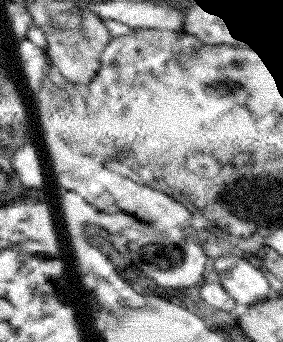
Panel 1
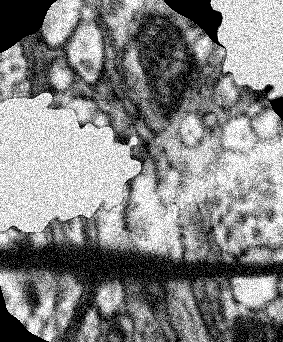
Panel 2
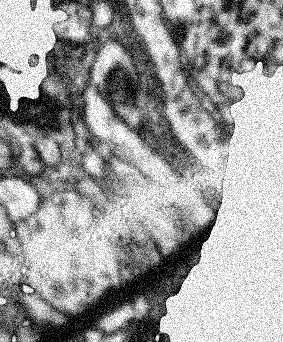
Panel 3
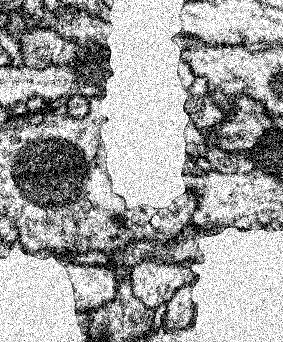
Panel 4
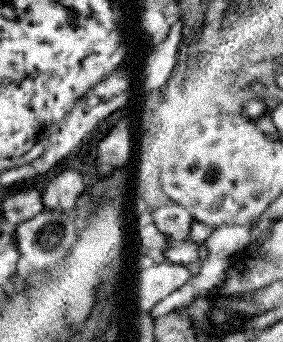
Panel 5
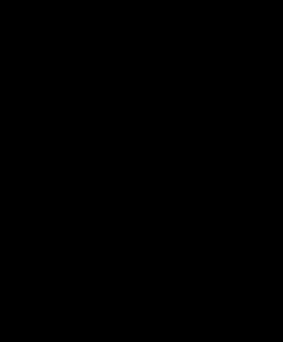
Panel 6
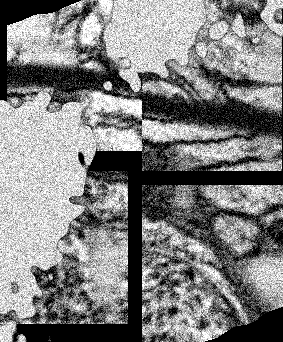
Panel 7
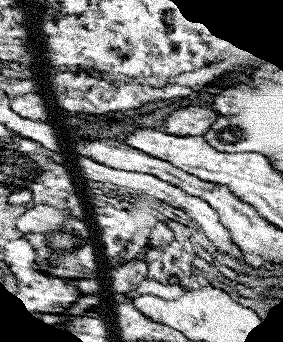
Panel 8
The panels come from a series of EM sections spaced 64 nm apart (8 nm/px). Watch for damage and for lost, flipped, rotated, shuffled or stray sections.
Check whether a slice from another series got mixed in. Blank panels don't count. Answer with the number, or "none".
4

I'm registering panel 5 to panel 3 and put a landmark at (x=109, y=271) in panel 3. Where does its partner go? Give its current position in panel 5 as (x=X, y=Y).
(x=172, y=194)

